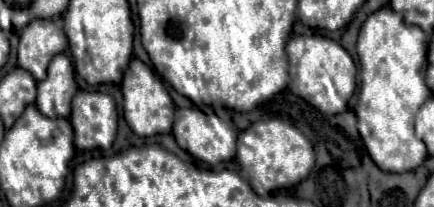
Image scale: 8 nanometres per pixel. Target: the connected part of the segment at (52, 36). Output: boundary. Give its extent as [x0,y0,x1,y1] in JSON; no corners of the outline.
[18,19,66,81]

